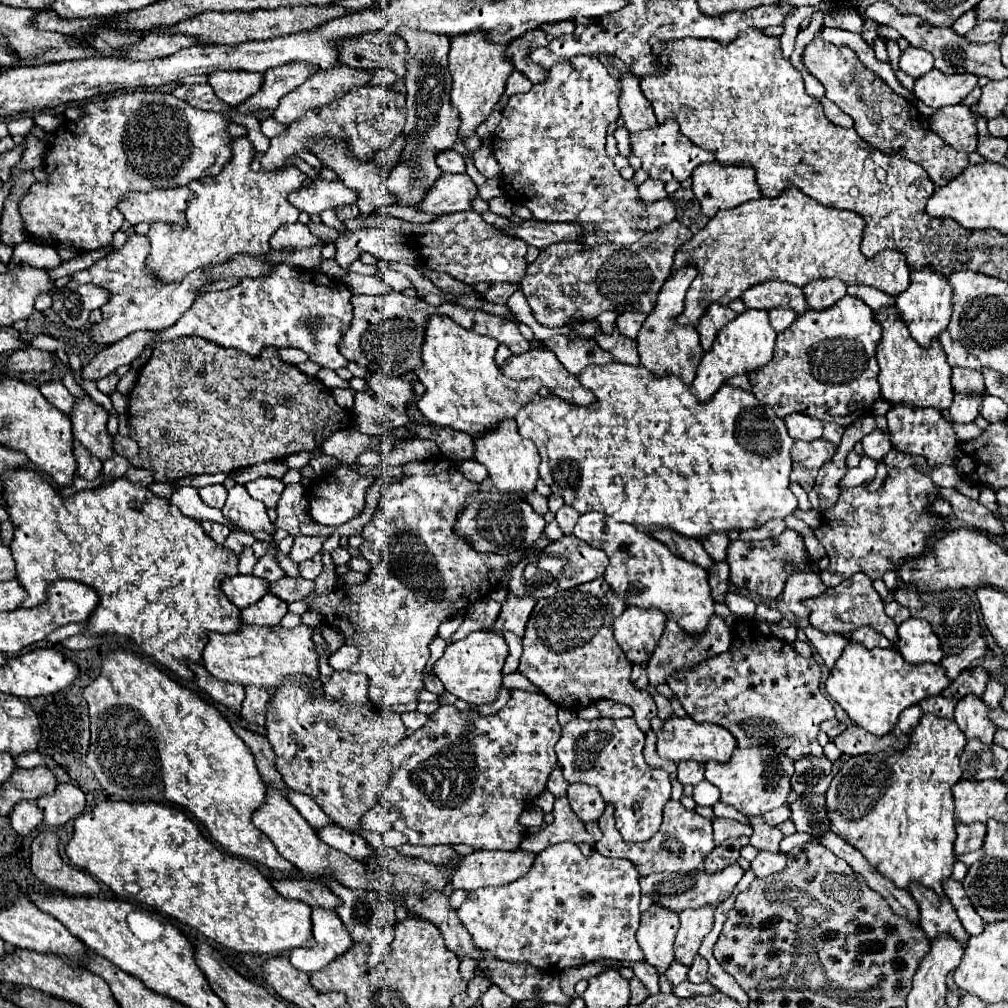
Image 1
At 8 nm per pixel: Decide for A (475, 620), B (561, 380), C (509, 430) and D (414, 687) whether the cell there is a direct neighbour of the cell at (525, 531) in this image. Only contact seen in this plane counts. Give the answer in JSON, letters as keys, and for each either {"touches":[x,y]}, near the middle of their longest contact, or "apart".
{"A":"apart","B":"apart","C":{"touches":[510,494]},"D":{"touches":[468,541]}}

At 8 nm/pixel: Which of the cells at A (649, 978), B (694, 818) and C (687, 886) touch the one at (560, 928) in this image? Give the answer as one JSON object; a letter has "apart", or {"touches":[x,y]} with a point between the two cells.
{"A":{"touches":[632,961]},"B":{"touches":[619,857]},"C":{"touches":[639,885]}}

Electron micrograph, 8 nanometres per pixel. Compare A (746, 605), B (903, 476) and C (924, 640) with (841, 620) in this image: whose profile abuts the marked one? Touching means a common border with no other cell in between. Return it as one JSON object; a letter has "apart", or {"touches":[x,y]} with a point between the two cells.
{"A":"apart","B":{"touches":[850,577]},"C":{"touches":[897,635]}}

